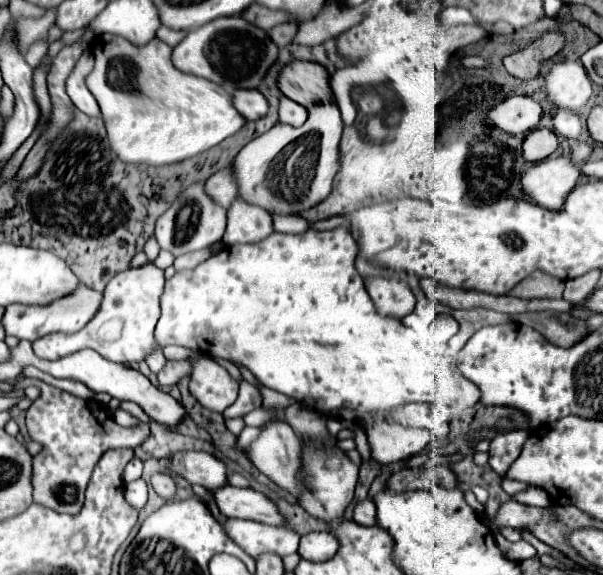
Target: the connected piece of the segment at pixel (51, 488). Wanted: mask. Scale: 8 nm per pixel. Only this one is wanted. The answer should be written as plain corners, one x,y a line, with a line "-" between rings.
26,378
24,384
40,388
40,396
26,410
28,434
34,442
42,444
42,452
32,458
34,502
56,512
76,514
84,504
84,490
102,454
112,448
142,446
150,436
150,426
142,424
136,428
122,428
114,422
106,404
76,398
34,378

